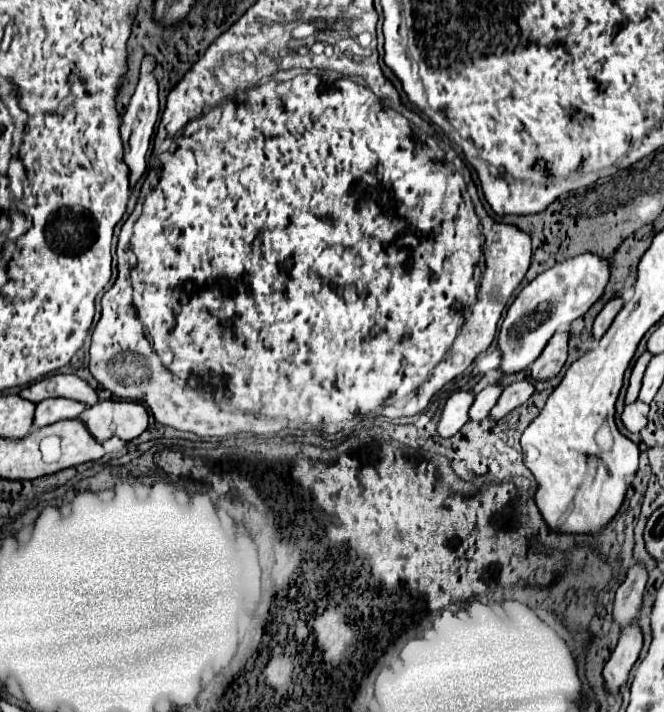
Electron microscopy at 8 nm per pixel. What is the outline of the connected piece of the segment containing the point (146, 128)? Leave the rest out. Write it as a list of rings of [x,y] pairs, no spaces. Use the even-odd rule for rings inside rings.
[[[147,54],[141,62],[141,74],[139,74],[139,84],[137,84],[137,90],[135,94],[131,96],[131,102],[123,114],[123,126],[121,126],[121,138],[125,142],[125,162],[129,166],[129,182],[131,186],[139,180],[139,176],[145,172],[145,154],[147,154],[147,148],[149,148],[149,140],[151,140],[151,134],[153,134],[153,126],[157,122],[157,114],[159,114],[159,98],[157,98],[157,92],[159,92],[159,86],[157,86],[157,80],[153,76],[153,70],[155,70],[157,62],[155,62],[155,56]]]

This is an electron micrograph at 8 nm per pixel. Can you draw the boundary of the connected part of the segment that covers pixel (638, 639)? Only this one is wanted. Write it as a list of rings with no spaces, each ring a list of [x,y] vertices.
[[[633,622],[631,626],[623,628],[619,636],[619,644],[603,668],[607,694],[619,694],[621,688],[627,684],[629,672],[639,658],[641,646],[643,646],[643,636],[641,636],[639,624]]]

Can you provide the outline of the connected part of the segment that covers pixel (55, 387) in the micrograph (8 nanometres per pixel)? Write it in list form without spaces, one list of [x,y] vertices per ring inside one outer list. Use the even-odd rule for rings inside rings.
[[[51,374],[45,376],[41,380],[37,380],[35,384],[23,388],[19,392],[19,396],[31,400],[31,402],[41,402],[45,398],[71,398],[71,400],[79,400],[87,406],[93,406],[99,396],[97,392],[77,374]]]

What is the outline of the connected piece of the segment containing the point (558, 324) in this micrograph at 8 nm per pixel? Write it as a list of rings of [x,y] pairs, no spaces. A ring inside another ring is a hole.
[[[581,254],[553,266],[529,282],[513,300],[501,324],[497,338],[497,348],[501,352],[499,372],[515,374],[533,364],[557,330],[567,330],[575,318],[583,316],[599,300],[607,280],[609,260],[601,260],[595,254]]]

